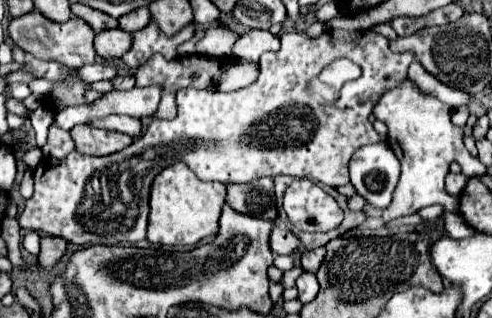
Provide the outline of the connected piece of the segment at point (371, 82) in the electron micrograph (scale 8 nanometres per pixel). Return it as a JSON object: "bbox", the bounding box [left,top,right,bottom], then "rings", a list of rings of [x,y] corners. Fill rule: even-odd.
{"bbox":[17,28,413,246],"rings":[[[367,28],[367,30],[357,30],[357,32],[345,32],[345,30],[325,30],[321,36],[317,38],[311,38],[307,36],[305,32],[293,32],[293,34],[281,34],[281,48],[277,52],[265,52],[259,60],[259,68],[261,68],[261,74],[257,78],[255,84],[247,86],[247,88],[241,88],[237,92],[221,92],[221,90],[195,90],[195,88],[183,88],[179,94],[177,94],[177,108],[179,108],[179,114],[177,118],[173,120],[153,120],[147,128],[147,132],[139,138],[133,140],[131,146],[111,154],[111,156],[105,156],[105,158],[95,158],[95,156],[83,156],[79,152],[71,152],[69,156],[57,160],[57,158],[43,158],[41,164],[33,170],[33,178],[35,178],[35,192],[33,196],[27,200],[27,206],[25,206],[23,212],[19,214],[17,222],[23,230],[41,230],[41,232],[47,232],[51,236],[61,236],[65,238],[67,242],[73,242],[73,244],[79,244],[79,246],[91,246],[91,244],[119,244],[119,246],[131,246],[139,240],[145,240],[145,232],[147,232],[147,216],[149,216],[149,210],[147,210],[147,198],[149,198],[149,188],[151,188],[151,182],[153,178],[163,170],[167,168],[169,164],[175,164],[175,162],[185,162],[189,164],[189,168],[201,178],[201,180],[217,180],[217,182],[223,182],[223,184],[247,184],[255,178],[263,178],[263,176],[269,176],[269,178],[275,178],[279,174],[287,174],[287,176],[297,176],[297,178],[311,178],[315,182],[323,182],[327,186],[343,186],[349,182],[349,160],[353,156],[355,150],[359,150],[361,146],[365,144],[373,144],[373,142],[381,142],[379,134],[375,132],[371,122],[369,122],[369,116],[373,114],[373,108],[379,101],[381,96],[385,92],[391,90],[394,87],[401,86],[405,80],[407,80],[407,68],[409,64],[413,62],[413,58],[409,54],[393,54],[389,50],[389,40],[385,36],[381,36],[379,32],[375,32],[373,28]],[[337,58],[349,58],[353,60],[355,64],[359,64],[359,68],[363,70],[361,78],[353,80],[351,84],[345,84],[345,100],[335,100],[335,102],[321,102],[319,100],[319,94],[311,92],[311,82],[313,78],[317,78],[321,74],[321,70],[335,62]],[[367,66],[381,66],[381,74],[377,74],[375,68],[367,68]]]}

